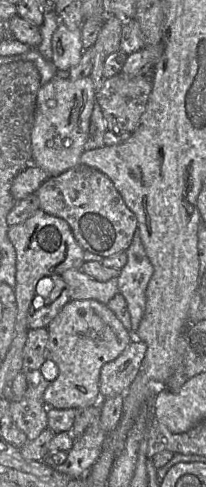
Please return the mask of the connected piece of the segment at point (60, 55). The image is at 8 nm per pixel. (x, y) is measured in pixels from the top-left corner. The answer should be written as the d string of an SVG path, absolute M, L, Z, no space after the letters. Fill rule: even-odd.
M59 23L52 36L53 65L58 70L69 70L78 64L83 51L80 29L71 30Z

